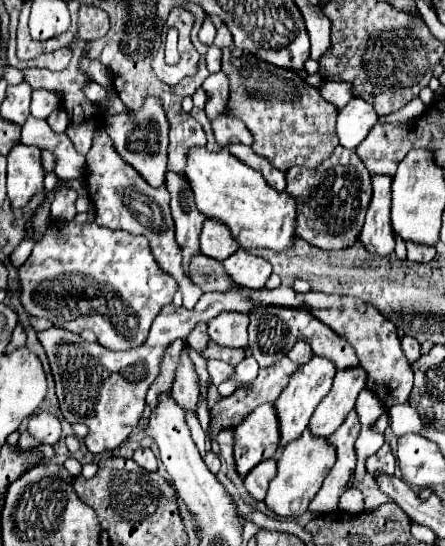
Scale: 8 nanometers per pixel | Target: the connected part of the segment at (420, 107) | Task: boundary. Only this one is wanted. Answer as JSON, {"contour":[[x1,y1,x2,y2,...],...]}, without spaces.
{"contour":[[417,97,413,101,409,101,401,111,395,111,391,117,379,117,381,123,401,123,401,121,409,121,409,119,415,119,419,115,423,115,427,111,427,105]]}

